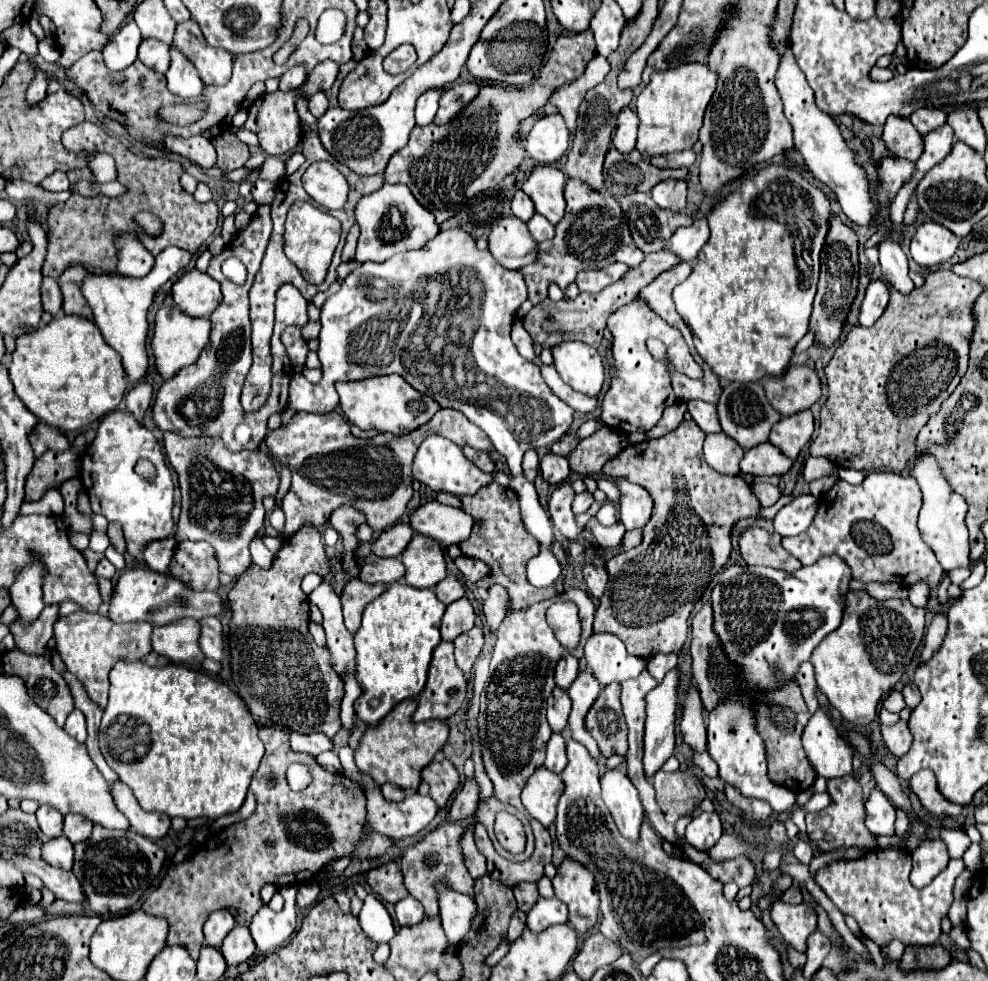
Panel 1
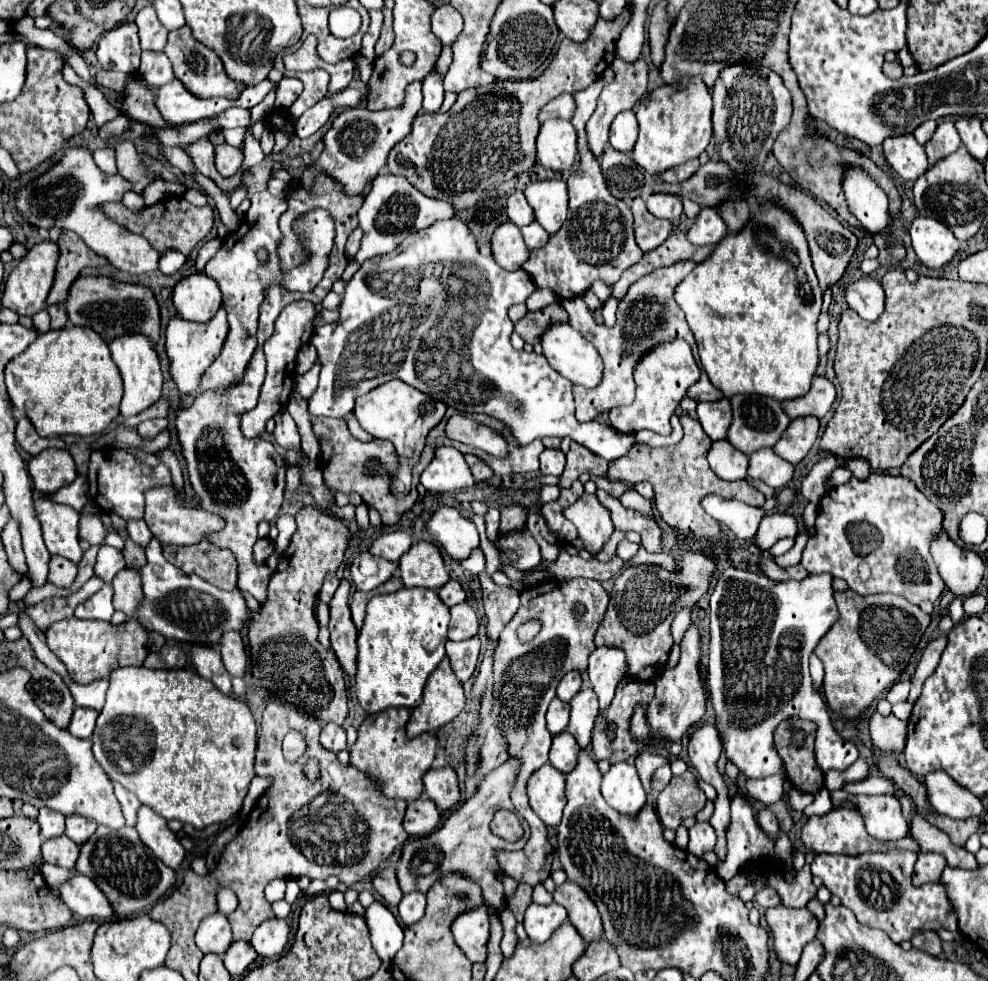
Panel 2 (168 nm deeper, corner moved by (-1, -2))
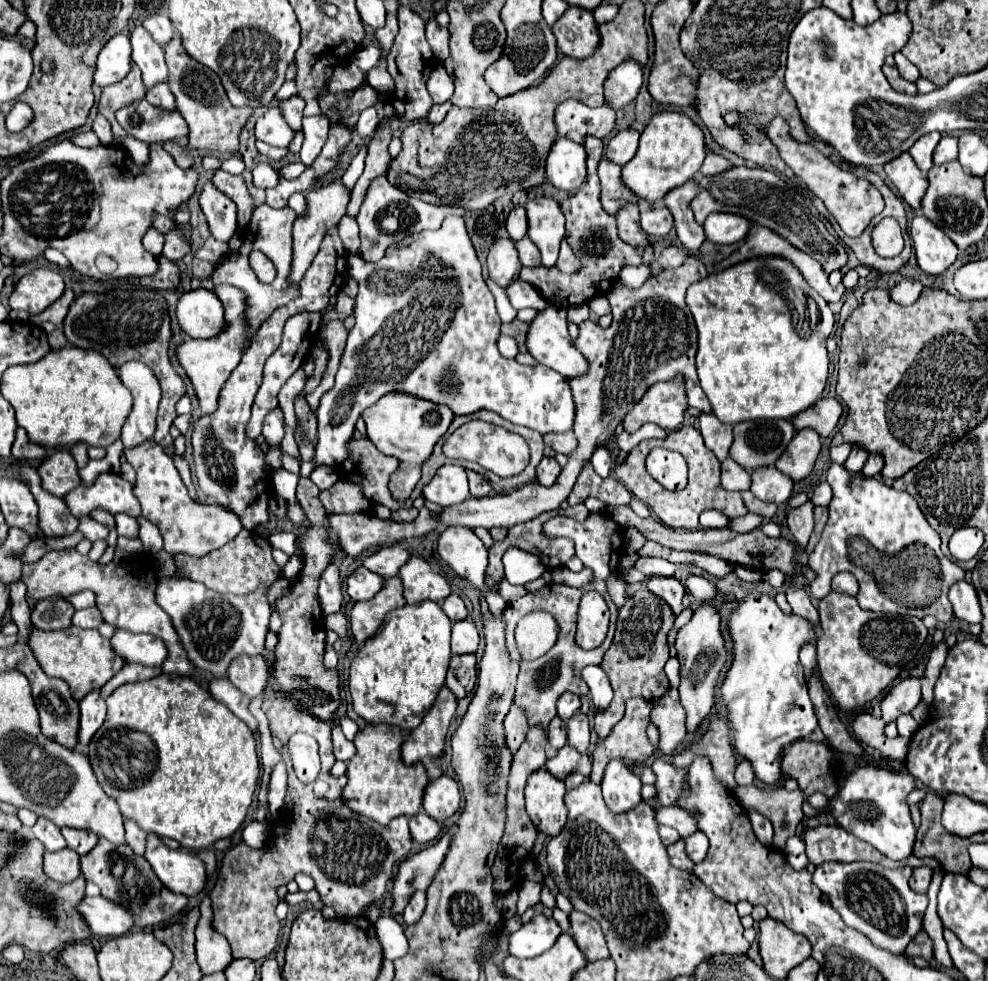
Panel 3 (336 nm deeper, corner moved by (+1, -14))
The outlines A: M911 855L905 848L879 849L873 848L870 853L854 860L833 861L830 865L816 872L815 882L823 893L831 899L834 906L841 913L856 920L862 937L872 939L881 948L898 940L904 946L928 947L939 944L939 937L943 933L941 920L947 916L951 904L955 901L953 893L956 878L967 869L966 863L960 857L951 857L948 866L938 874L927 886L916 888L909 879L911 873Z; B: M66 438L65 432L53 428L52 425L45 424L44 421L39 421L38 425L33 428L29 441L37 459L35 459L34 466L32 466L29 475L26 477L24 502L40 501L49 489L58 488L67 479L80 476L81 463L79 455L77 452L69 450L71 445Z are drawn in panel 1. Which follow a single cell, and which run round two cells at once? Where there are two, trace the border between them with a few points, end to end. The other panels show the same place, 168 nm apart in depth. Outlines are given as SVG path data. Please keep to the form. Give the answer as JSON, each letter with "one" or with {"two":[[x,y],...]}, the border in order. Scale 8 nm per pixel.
{"A":"one","B":{"two":[[68,450],[55,451],[48,449],[37,457]]}}

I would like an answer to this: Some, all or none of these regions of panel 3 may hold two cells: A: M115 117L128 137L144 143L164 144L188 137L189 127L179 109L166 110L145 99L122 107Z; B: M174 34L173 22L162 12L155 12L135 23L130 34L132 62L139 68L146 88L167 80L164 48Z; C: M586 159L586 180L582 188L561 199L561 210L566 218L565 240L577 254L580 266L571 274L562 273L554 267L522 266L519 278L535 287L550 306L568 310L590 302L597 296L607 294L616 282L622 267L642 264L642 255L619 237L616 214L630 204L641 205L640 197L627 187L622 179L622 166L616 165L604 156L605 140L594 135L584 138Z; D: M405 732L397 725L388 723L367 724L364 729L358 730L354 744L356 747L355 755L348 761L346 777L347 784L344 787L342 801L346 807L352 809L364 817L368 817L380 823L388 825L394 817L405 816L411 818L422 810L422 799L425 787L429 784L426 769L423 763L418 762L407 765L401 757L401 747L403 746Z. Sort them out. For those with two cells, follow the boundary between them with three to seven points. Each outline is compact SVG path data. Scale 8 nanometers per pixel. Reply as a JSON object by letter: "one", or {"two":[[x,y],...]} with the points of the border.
{"A":"one","B":{"two":[[140,22],[152,38],[163,48]]},"C":{"two":[[603,155],[597,163],[597,175],[600,184],[599,199],[601,205],[615,216]]},"D":"one"}

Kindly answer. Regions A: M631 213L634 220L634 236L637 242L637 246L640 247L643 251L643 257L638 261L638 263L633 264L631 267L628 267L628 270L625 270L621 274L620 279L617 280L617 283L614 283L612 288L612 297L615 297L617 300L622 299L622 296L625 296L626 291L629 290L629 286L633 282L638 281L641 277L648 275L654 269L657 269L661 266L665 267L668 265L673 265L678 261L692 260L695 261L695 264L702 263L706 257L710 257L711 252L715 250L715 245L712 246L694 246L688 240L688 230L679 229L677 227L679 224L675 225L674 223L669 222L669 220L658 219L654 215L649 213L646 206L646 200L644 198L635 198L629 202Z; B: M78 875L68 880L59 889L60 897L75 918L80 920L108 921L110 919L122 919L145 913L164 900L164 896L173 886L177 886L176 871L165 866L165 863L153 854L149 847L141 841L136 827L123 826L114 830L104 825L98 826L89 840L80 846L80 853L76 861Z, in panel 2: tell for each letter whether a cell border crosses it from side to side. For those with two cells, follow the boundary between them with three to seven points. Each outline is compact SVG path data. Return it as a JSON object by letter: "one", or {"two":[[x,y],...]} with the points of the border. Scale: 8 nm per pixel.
{"A":{"two":[[673,226],[671,233],[660,245],[644,252]]},"B":{"two":[[79,874],[88,876],[96,884],[110,903],[116,916]]}}

